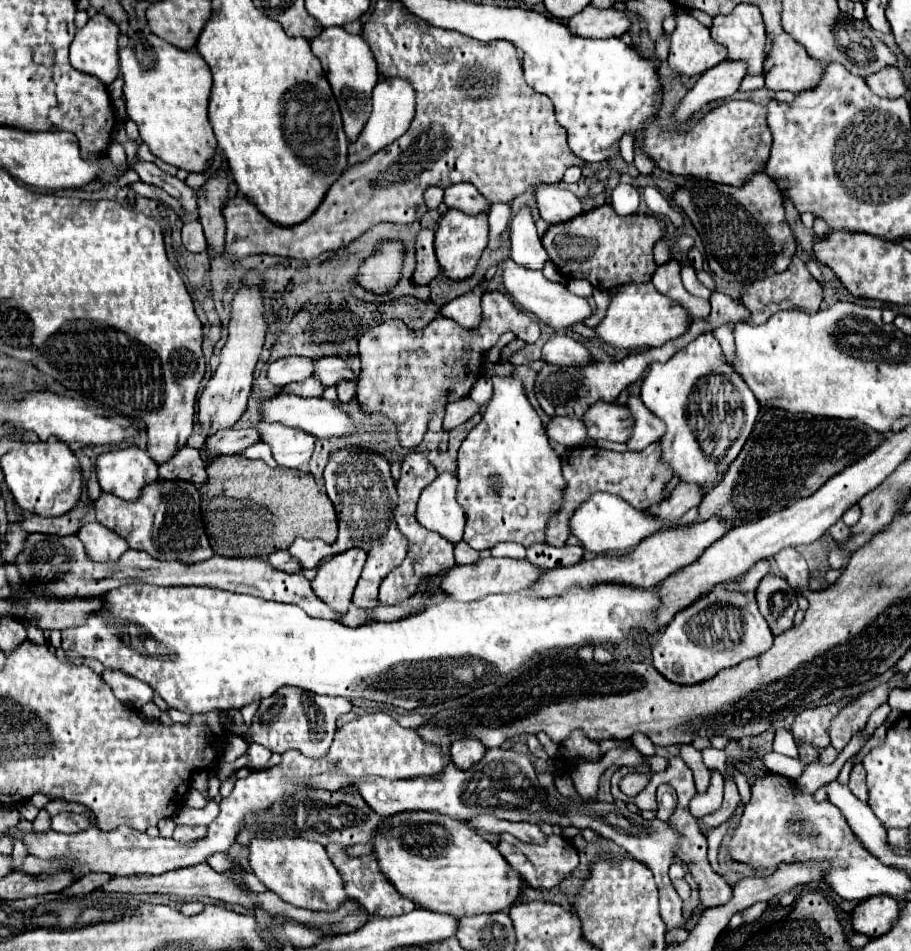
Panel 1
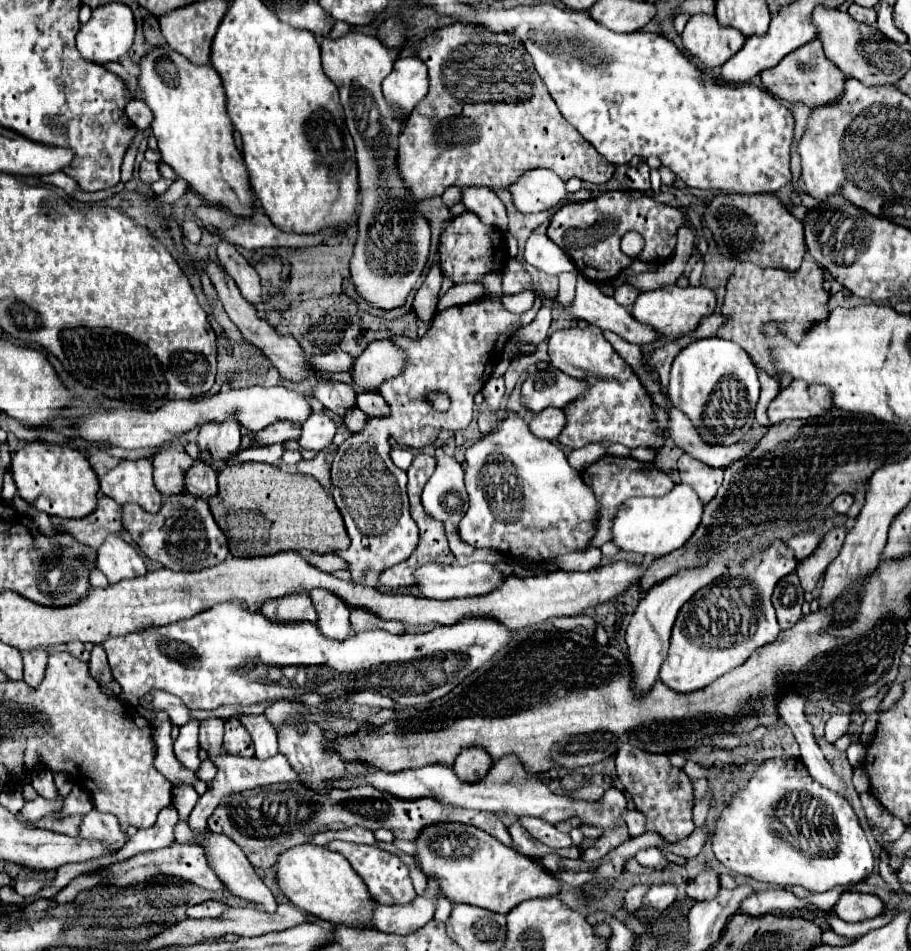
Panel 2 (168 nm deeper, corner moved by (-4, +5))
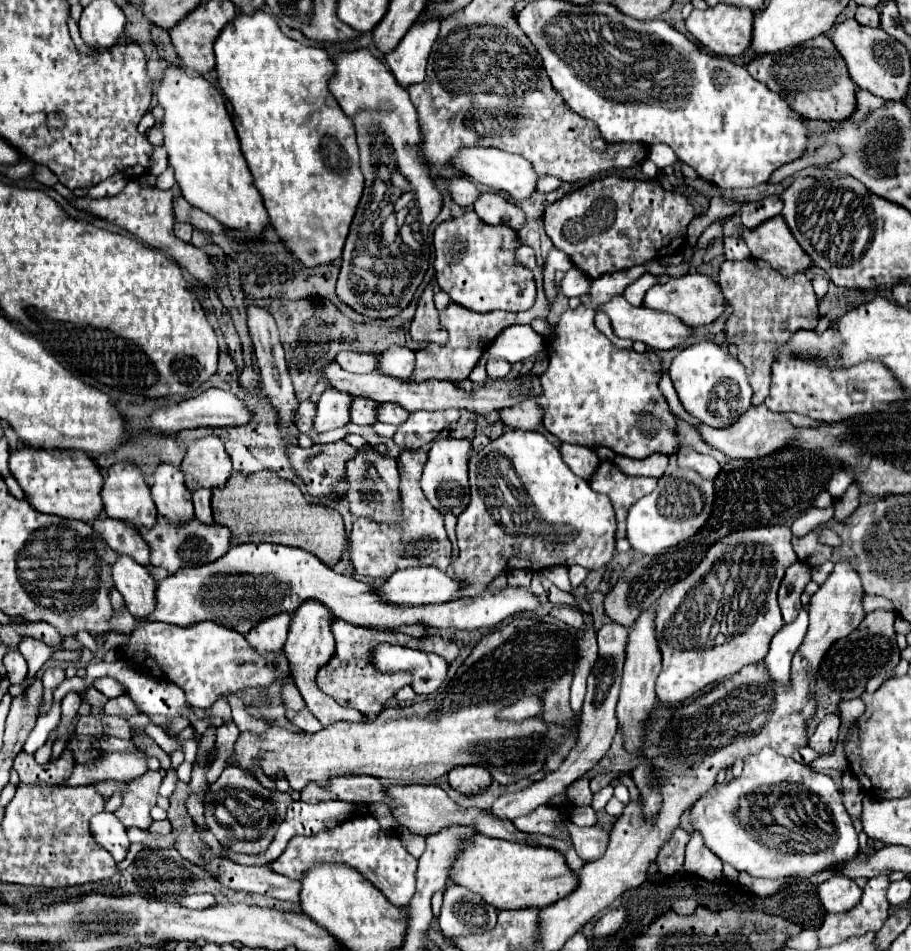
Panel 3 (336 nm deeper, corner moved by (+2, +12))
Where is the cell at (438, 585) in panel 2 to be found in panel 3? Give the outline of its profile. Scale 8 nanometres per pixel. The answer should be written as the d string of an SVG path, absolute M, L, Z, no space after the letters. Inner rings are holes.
M434 566L398 570L374 590L382 602L394 606L426 606L458 598L458 582Z

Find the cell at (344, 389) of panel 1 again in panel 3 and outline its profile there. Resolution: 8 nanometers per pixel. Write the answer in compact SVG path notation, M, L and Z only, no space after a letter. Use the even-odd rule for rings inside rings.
M390 402L382 404L382 410L378 410L378 420L386 424L394 424L394 426L404 424L408 416L410 416L408 410L402 410L402 406L390 406Z

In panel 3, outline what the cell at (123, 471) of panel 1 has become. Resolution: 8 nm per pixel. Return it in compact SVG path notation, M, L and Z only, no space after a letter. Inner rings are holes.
M128 462L114 464L108 470L108 476L106 476L104 488L102 488L102 500L104 500L104 510L106 510L108 518L124 520L134 530L152 528L156 524L156 518L158 518L156 506L152 502L152 496L150 496L150 490L148 490L146 482L144 482L142 472L134 464L128 464Z

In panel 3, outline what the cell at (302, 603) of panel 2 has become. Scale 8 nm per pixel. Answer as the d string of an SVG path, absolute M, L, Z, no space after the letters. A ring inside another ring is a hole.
M278 614L278 618L270 618L266 622L260 622L250 634L246 634L248 644L258 650L258 654L270 654L282 650L286 636L288 636L288 624L292 614Z

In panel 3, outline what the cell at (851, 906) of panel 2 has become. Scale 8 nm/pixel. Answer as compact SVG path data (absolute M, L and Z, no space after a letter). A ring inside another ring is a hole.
M834 876L818 886L818 894L828 912L844 912L858 904L862 890L854 880L846 876Z

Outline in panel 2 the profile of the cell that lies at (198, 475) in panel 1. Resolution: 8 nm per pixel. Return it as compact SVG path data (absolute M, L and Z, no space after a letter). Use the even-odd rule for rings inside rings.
M196 459L192 463L192 467L184 475L184 481L186 481L186 491L188 493L204 497L204 499L216 495L216 491L218 491L216 471L208 463L204 463L202 459Z

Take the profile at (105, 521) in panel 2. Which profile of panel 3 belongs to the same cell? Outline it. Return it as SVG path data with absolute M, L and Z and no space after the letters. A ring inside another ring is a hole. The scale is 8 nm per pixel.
M98 518L92 522L94 530L100 532L104 542L116 552L116 554L126 554L134 558L138 564L144 568L150 568L150 548L142 540L140 534L134 534L124 522L114 522L112 518Z

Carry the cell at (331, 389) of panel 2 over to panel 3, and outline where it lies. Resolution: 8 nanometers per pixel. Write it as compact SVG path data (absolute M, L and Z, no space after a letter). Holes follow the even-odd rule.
M354 398L354 406L350 410L352 422L354 424L362 424L362 426L372 426L378 422L376 418L376 410L378 410L380 402L374 400L366 400L366 398Z

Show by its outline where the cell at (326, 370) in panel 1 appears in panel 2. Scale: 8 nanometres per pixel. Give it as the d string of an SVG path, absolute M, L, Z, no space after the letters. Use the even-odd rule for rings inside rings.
M372 341L360 357L354 359L350 369L352 385L356 387L378 387L388 377L394 377L400 371L400 349L390 341Z

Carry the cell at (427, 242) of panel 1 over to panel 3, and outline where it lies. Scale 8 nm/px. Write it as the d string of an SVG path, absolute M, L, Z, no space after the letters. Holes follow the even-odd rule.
M428 284L420 296L414 322L410 324L410 338L414 342L434 342L440 346L444 346L448 342L448 334L440 326L440 316L434 306L432 284Z

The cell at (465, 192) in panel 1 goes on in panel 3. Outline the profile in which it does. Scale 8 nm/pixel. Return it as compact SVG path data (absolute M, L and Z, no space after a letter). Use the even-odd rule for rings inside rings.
M482 194L478 202L474 202L474 212L480 216L482 222L492 226L504 224L512 230L520 230L526 224L524 212L500 194Z

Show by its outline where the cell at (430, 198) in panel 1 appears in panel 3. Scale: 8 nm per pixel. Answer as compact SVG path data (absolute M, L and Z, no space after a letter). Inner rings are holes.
M454 178L454 180L448 180L448 186L450 186L450 192L452 192L452 198L456 204L460 204L462 208L464 206L470 206L478 200L480 192L478 188L474 186L474 182L466 180L466 178Z

